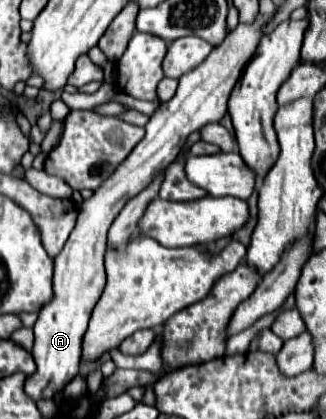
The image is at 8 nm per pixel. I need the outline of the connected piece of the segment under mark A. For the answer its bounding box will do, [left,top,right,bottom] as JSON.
[26,17,264,399]

